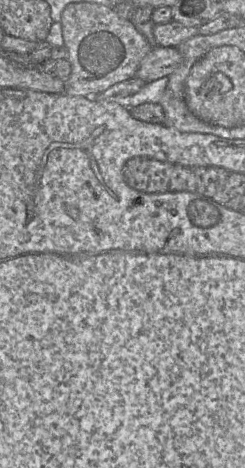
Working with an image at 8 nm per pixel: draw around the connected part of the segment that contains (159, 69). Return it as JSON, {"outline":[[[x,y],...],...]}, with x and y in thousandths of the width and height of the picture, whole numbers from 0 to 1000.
{"outline":[[[629,100],[571,135],[551,165],[608,177],[686,165],[739,139],[747,122],[718,100]]]}

